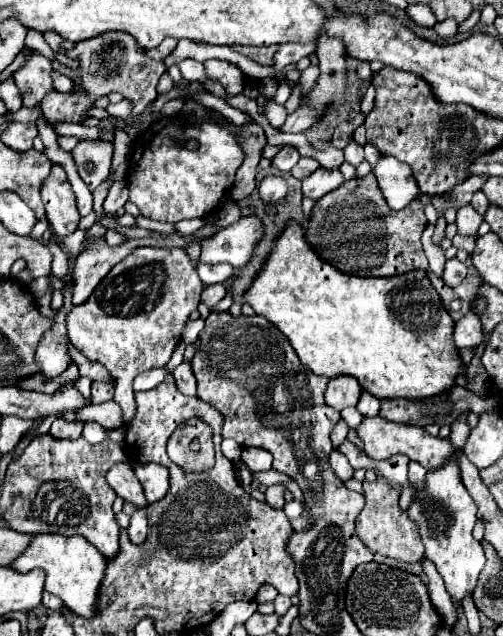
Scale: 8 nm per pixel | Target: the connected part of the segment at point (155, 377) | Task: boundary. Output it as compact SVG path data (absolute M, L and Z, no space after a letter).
M155 368L155 370L147 370L147 372L143 372L143 374L139 374L135 380L133 380L133 390L135 392L139 392L139 390L149 390L151 386L155 386L155 384L159 384L159 382L163 382L163 378L167 376L169 372L163 368Z

